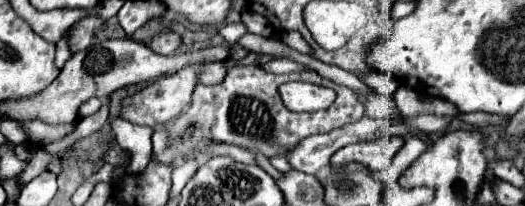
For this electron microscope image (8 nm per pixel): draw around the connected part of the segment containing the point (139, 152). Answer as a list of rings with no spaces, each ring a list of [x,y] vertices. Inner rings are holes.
[[[121,118],[113,120],[113,130],[117,134],[117,144],[133,154],[133,160],[127,168],[129,174],[139,174],[139,170],[143,170],[143,166],[149,164],[149,156],[153,148],[151,146],[153,130],[147,126],[137,126]]]

